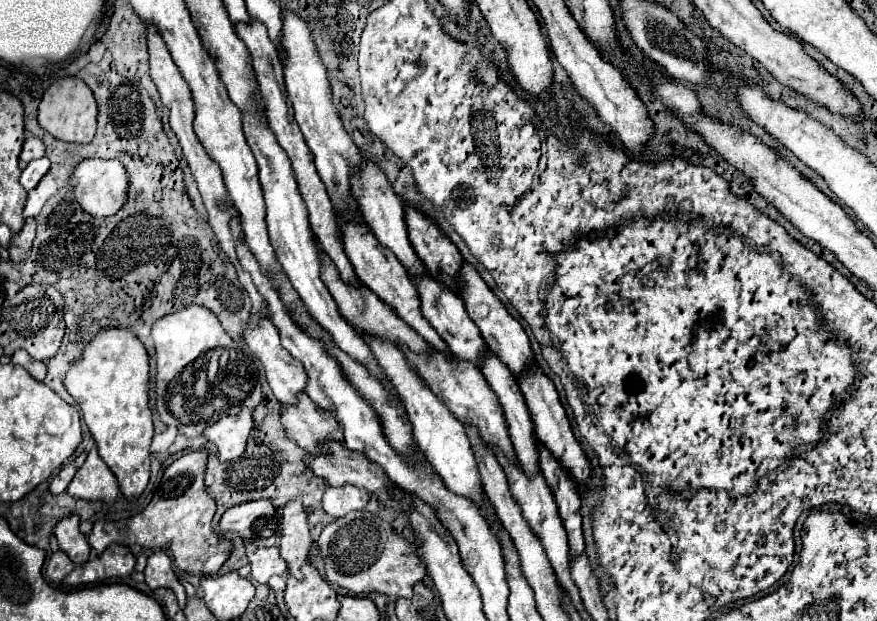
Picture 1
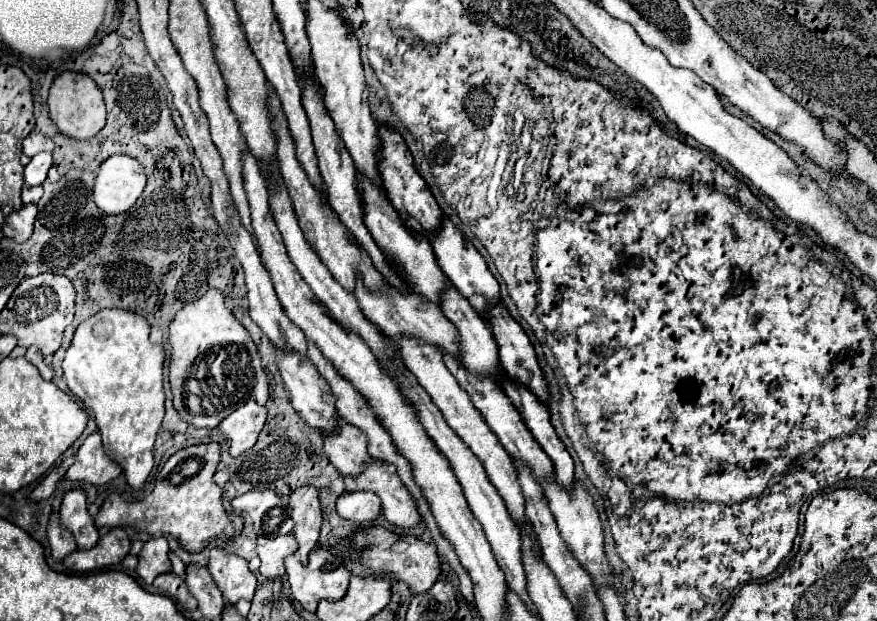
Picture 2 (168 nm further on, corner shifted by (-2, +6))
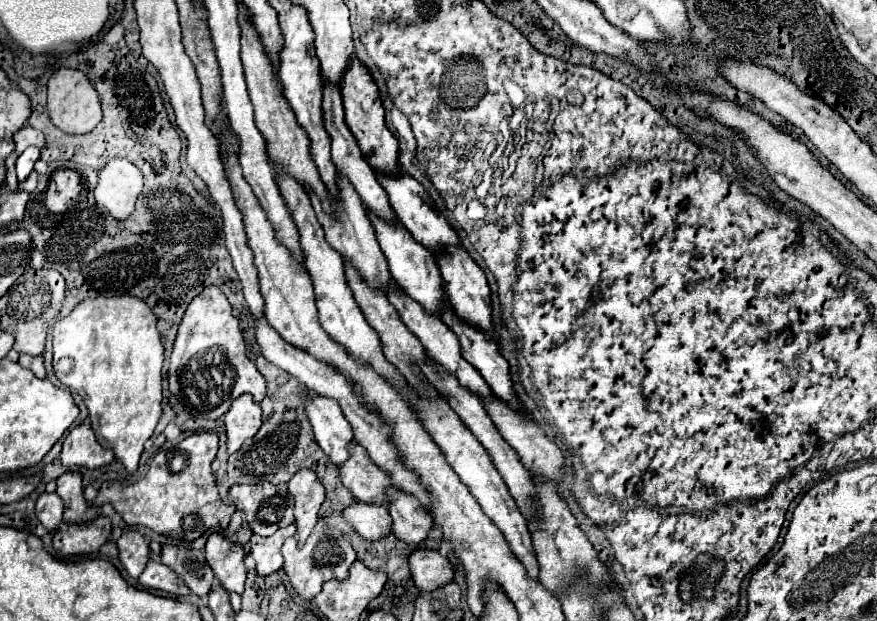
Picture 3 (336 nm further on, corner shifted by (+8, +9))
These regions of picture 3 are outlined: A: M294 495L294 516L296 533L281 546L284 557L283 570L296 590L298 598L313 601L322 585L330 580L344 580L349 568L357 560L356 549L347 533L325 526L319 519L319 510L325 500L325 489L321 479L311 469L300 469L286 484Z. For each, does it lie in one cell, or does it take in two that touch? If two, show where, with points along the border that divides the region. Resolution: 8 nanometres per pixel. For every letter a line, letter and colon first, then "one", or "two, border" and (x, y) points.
A: two, border (319, 519), (302, 545), (298, 546), (296, 544), (296, 534)

